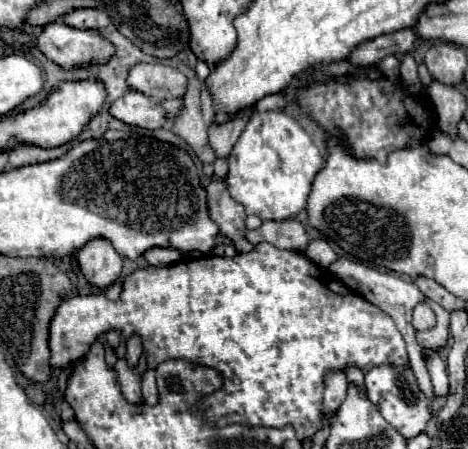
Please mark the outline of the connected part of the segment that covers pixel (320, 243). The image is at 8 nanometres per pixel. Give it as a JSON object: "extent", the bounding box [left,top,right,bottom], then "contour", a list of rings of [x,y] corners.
{"extent":[304,238,336,266],"contour":[[[318,238],[318,240],[312,240],[310,244],[308,244],[308,248],[306,248],[306,252],[304,252],[312,262],[316,262],[318,266],[330,266],[334,260],[336,260],[336,254],[334,254],[334,250],[330,248],[330,244],[328,244],[328,240],[322,240],[322,238]]]}

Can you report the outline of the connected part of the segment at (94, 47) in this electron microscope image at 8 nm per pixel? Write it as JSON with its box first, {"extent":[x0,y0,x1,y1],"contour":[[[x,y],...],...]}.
{"extent":[38,20,116,70],"contour":[[[62,20],[44,26],[44,32],[38,36],[38,48],[62,70],[106,64],[116,50],[98,30],[78,30]]]}

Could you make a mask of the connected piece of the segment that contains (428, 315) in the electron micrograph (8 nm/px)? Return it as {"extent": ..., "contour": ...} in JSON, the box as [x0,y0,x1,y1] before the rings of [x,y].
{"extent":[412,302,436,330],"contour":[[[424,302],[416,304],[414,306],[414,316],[412,316],[412,326],[416,330],[430,330],[434,324],[436,324],[434,312]]]}

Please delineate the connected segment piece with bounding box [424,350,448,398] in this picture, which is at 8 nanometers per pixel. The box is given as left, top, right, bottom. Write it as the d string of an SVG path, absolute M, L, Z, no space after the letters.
M430 350L430 354L424 354L424 358L426 358L426 364L430 368L428 372L432 376L432 384L434 384L436 398L446 398L446 394L448 394L448 372L446 372L444 362L432 350Z

